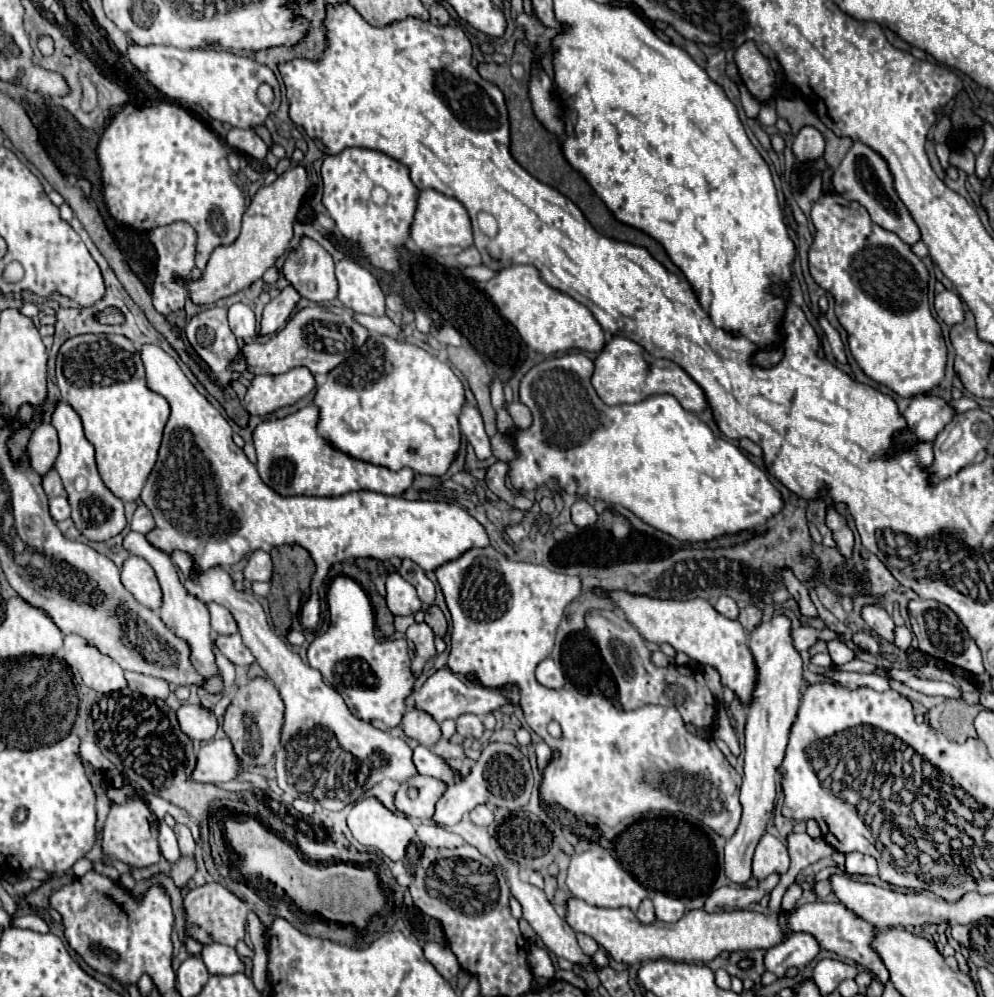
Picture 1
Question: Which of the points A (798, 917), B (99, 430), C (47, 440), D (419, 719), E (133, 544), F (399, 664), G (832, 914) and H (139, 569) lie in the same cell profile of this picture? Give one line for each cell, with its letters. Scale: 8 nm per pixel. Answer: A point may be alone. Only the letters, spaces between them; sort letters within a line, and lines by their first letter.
A G
B
C
D
E
F
H

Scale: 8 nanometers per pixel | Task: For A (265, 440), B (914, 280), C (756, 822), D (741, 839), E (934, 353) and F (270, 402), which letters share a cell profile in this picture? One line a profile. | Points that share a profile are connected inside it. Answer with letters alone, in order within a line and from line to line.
A
B E
C D
F

